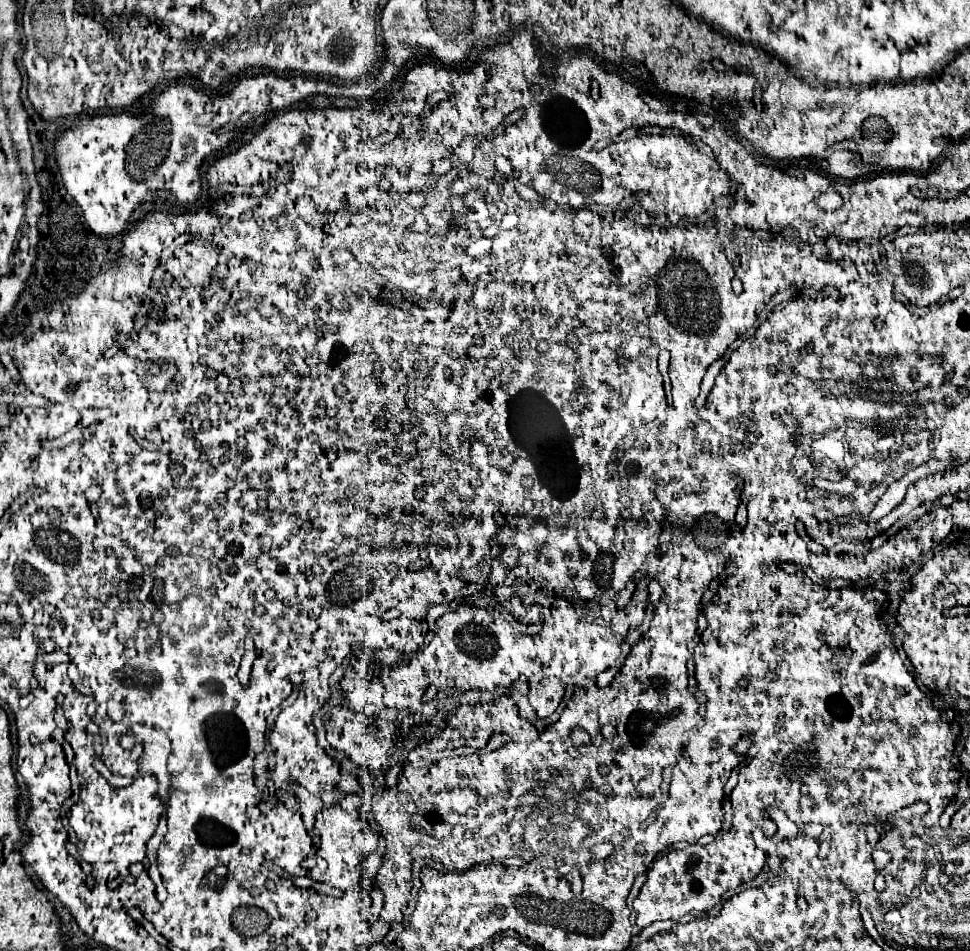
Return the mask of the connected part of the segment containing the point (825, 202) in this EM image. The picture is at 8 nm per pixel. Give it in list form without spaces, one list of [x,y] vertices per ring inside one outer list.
[[[828,179],[828,183],[830,183],[830,187],[828,187],[826,193],[822,193],[822,197],[818,199],[818,203],[820,203],[824,209],[836,209],[836,207],[840,207],[840,205],[843,204],[843,199],[833,186],[833,184],[837,182]]]

